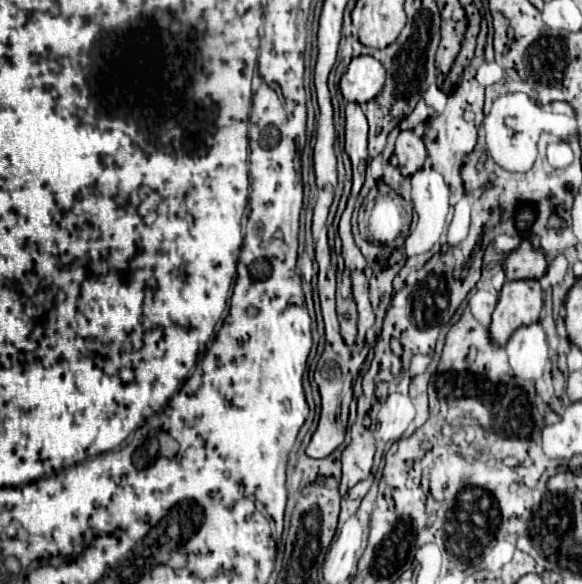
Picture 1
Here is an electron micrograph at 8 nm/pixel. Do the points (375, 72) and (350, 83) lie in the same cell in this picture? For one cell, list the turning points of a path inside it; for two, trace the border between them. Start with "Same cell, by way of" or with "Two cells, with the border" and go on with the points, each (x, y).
Same cell, by way of (362, 81)

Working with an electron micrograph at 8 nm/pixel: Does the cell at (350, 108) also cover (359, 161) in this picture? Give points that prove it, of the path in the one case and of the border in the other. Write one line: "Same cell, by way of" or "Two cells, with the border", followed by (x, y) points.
Same cell, by way of (356, 135)

